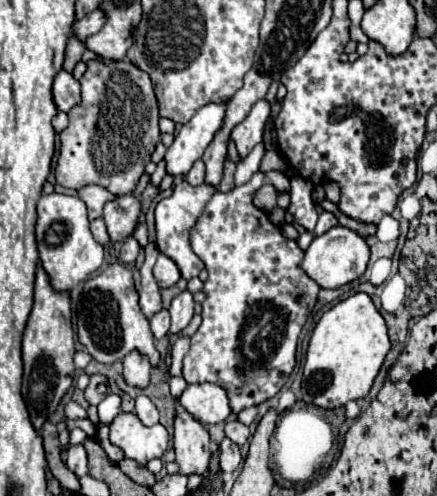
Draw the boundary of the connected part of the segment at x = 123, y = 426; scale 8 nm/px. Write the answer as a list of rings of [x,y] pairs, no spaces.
[[[121,412],[109,424],[109,442],[119,446],[125,458],[145,466],[153,458],[161,458],[167,452],[169,434],[163,424],[145,426],[135,414]]]

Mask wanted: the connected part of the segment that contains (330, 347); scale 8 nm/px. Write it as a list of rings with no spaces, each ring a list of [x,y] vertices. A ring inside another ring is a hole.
[[[359,292],[335,304],[321,316],[311,334],[303,368],[301,400],[323,410],[333,410],[351,400],[365,398],[389,350],[387,324],[367,294]]]

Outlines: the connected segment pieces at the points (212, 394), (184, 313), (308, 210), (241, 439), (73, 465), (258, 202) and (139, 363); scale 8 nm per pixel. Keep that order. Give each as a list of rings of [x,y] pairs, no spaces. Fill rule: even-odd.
[[[187,384],[179,404],[203,424],[225,422],[231,416],[227,392],[217,384]]]
[[[187,290],[173,298],[173,302],[169,306],[169,312],[171,312],[169,334],[179,334],[191,322],[191,318],[193,318],[193,306],[195,306],[193,294],[187,292]]]
[[[301,176],[291,178],[291,206],[289,212],[293,214],[295,222],[301,224],[305,230],[313,232],[315,224],[317,224],[317,210],[311,202],[311,190],[313,184]]]
[[[231,418],[227,424],[225,424],[225,436],[229,440],[233,440],[235,444],[243,446],[249,438],[249,428],[245,424],[241,424],[237,418]]]
[[[81,444],[79,446],[69,446],[65,458],[67,458],[67,468],[73,474],[77,474],[77,478],[87,474],[87,452]]]
[[[263,186],[253,196],[253,204],[257,208],[263,208],[263,212],[271,212],[277,204],[277,190],[273,186]]]
[[[129,352],[123,360],[123,374],[125,380],[133,386],[141,386],[145,388],[149,384],[149,372],[151,372],[151,362],[147,360],[147,356],[143,356],[141,352]]]

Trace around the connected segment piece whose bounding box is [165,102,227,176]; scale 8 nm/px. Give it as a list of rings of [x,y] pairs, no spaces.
[[[211,102],[197,110],[197,114],[183,124],[175,142],[167,148],[167,172],[173,176],[187,174],[195,160],[199,160],[205,148],[211,144],[225,120],[227,102]]]

